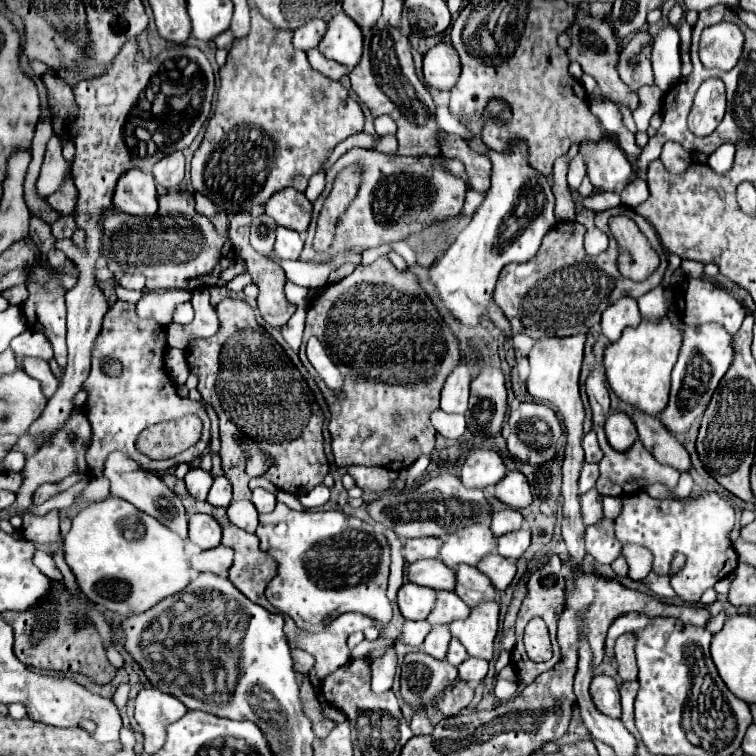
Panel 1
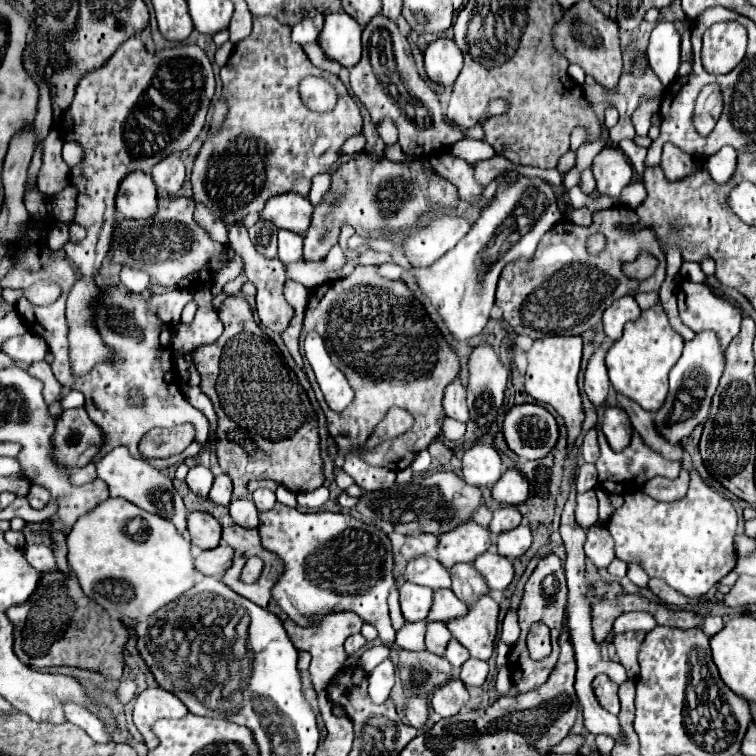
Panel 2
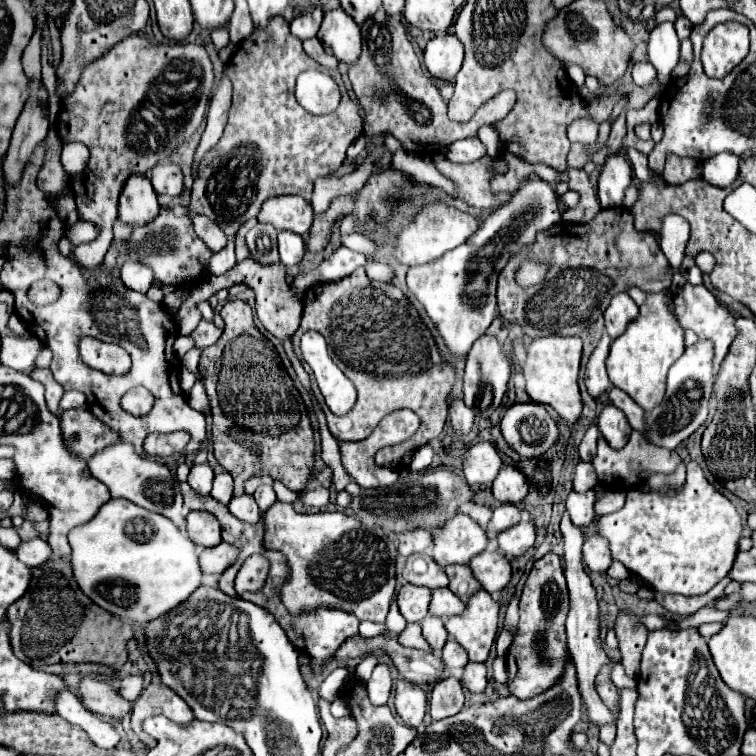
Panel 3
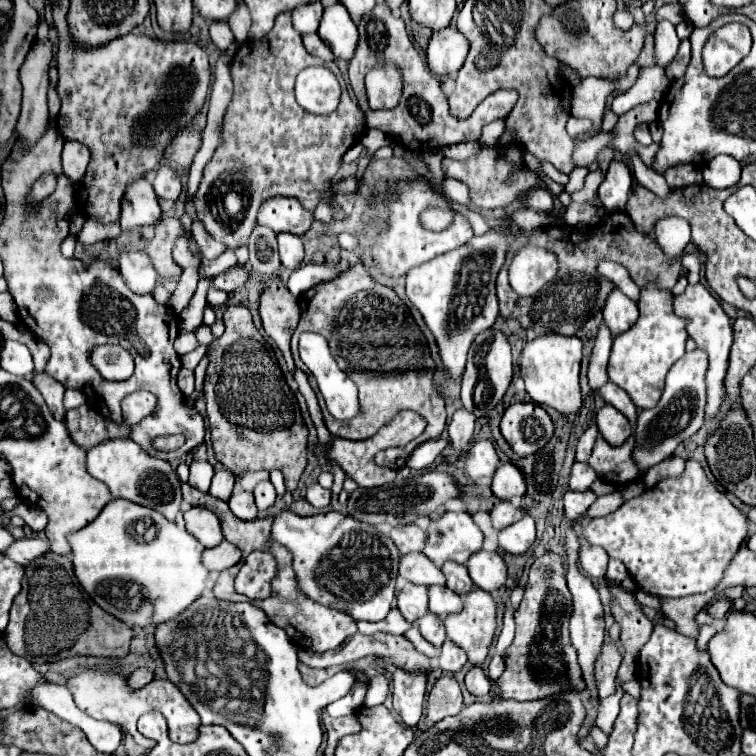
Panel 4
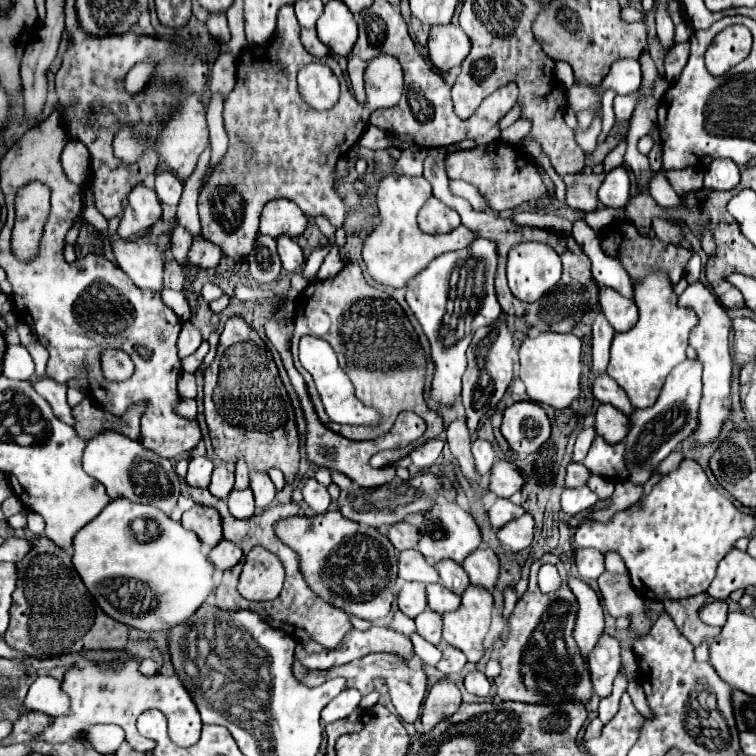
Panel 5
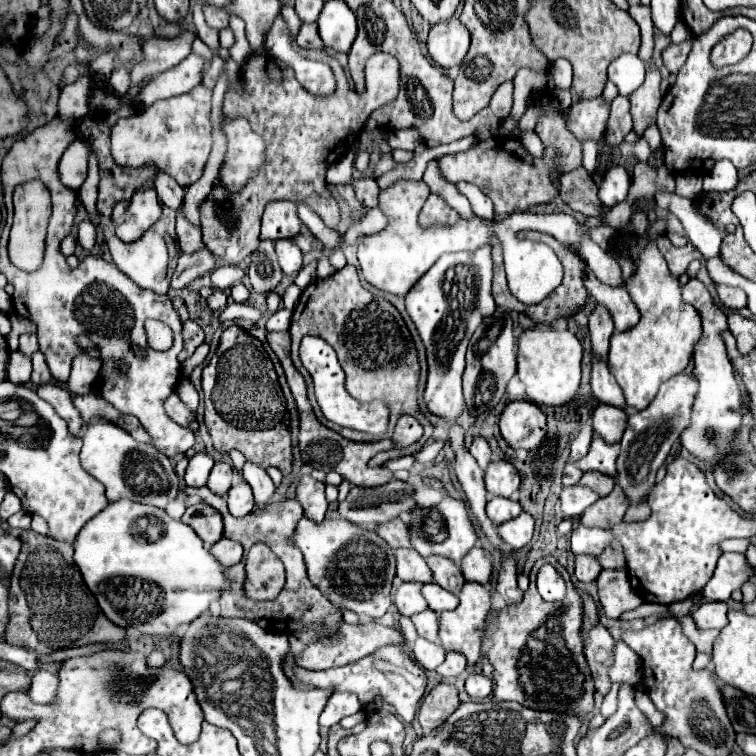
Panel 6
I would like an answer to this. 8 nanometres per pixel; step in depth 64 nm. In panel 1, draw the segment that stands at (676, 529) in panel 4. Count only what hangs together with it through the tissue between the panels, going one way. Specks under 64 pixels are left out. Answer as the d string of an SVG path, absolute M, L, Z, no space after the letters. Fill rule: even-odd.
M694 484L690 496L694 498L690 502L654 500L646 492L624 496L622 512L614 520L614 532L622 546L638 544L648 548L654 556L652 572L670 576L670 586L682 600L698 602L708 588L726 578L738 566L738 556L730 540L736 512L716 492L708 492L698 484ZM678 552L686 556L686 564L676 574L670 574L672 558Z

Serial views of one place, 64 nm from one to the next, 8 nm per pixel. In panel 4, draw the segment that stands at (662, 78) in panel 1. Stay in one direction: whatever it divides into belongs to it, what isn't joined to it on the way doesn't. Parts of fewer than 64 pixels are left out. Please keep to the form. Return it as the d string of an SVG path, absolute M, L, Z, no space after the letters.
M660 20L656 24L656 32L654 32L654 46L656 46L656 64L658 66L666 66L678 50L678 36L674 30L674 24L670 24L668 20Z

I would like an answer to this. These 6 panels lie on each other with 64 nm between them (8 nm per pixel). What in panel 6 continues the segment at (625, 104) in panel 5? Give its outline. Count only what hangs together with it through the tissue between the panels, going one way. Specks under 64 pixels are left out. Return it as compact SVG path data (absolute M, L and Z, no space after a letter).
M616 96L612 100L610 115L605 132L605 142L617 148L625 136L632 130L633 120L630 114L630 102L626 96Z

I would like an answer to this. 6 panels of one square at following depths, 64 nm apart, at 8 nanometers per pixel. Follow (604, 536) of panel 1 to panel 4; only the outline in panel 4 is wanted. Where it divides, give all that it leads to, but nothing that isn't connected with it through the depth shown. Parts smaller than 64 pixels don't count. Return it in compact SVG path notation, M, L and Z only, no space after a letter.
M582 542L578 564L580 564L580 568L582 568L582 572L586 576L590 576L590 578L604 578L606 564L608 564L608 554L600 546L592 546L592 544Z

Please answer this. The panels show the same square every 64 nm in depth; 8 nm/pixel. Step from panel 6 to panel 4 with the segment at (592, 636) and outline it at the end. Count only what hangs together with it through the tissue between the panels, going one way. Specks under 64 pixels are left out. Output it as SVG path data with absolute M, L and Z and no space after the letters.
M606 640L600 650L600 656L596 658L596 668L594 668L594 678L596 678L596 688L598 688L600 698L614 694L616 690L614 678L620 668L620 662L622 662L622 654L618 652L618 646Z

